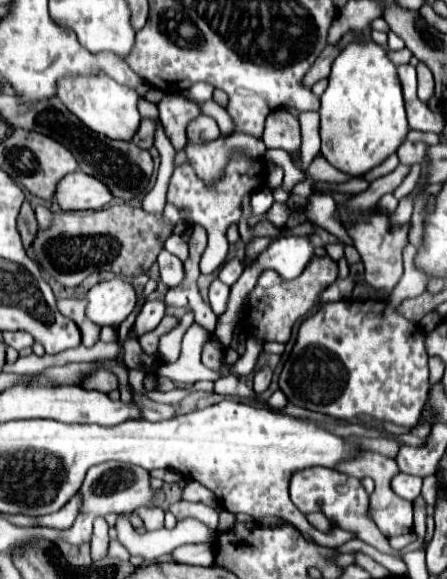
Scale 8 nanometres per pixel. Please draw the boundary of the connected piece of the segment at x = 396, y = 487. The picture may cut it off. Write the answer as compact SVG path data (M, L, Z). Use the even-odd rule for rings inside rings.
M396 474L392 478L392 490L400 498L406 498L406 500L414 502L420 496L420 490L422 490L422 478L408 476L408 474Z

